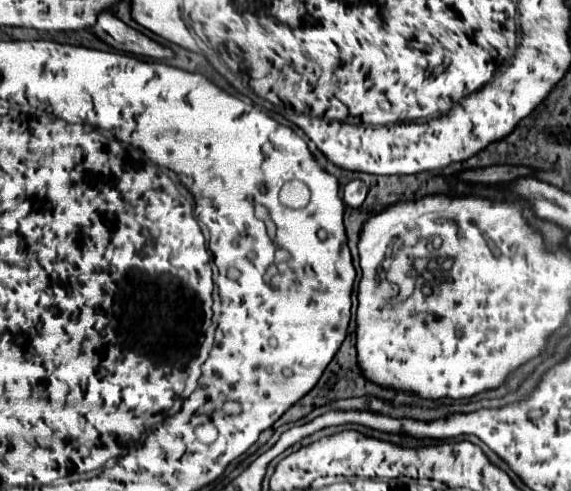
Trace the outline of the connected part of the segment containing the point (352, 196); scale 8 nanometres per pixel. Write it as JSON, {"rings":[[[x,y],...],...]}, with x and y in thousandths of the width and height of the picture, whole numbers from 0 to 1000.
{"rings":[[[629,365],[608,373],[604,385],[601,385],[601,409],[604,409],[604,418],[622,422],[622,426],[632,422],[632,413],[639,409],[639,397],[643,397],[643,381],[639,381],[639,373],[629,369]]]}

